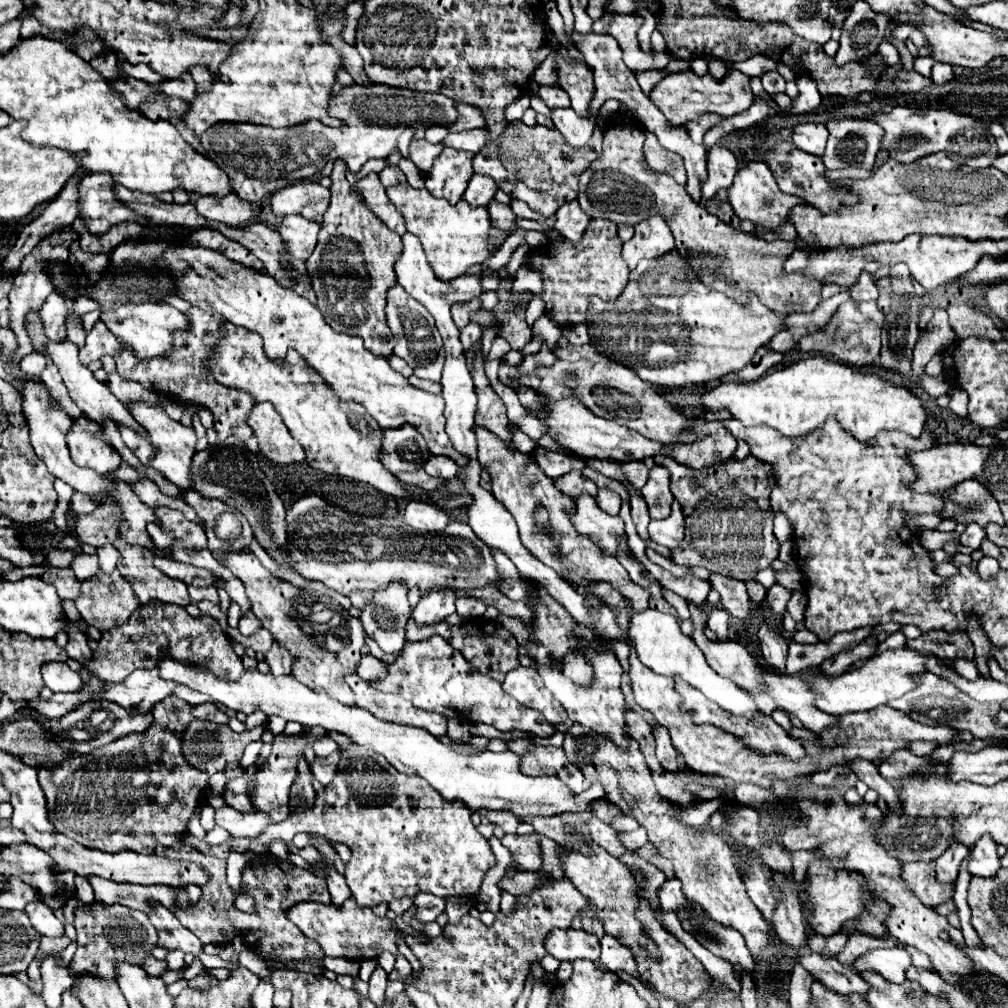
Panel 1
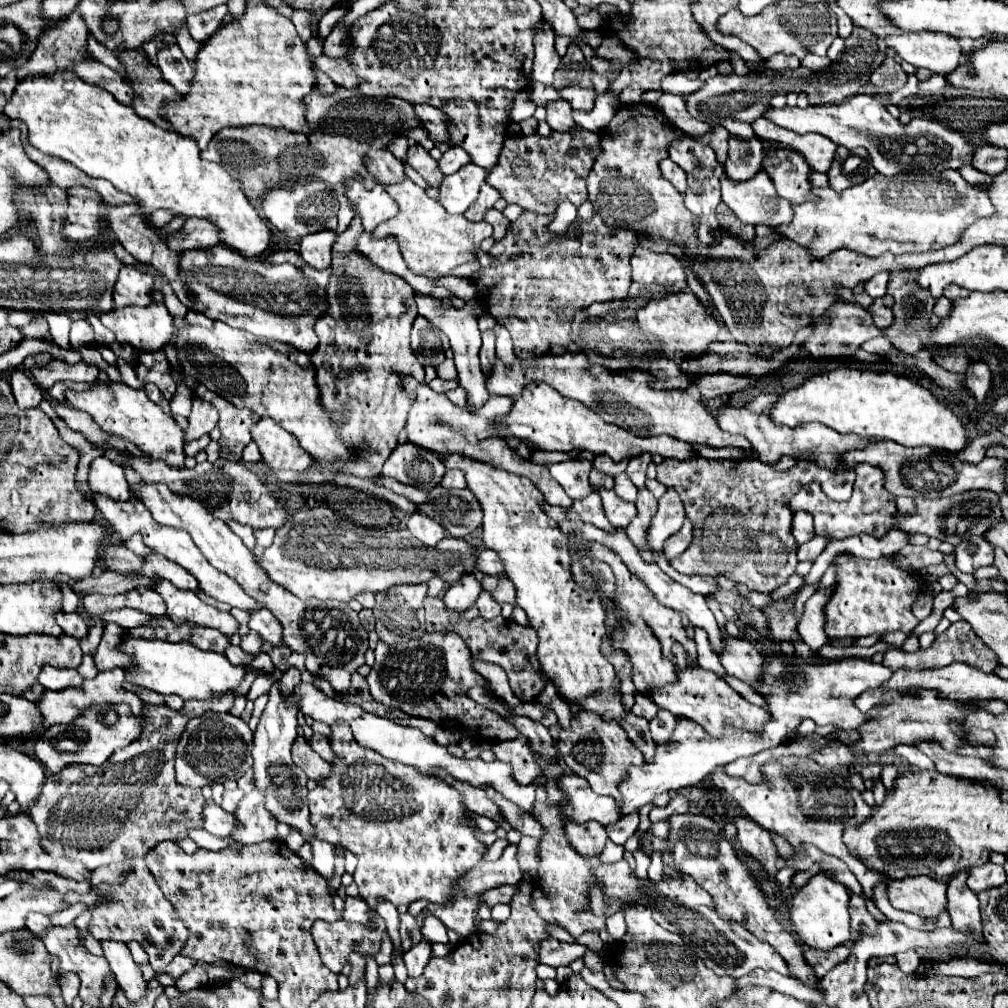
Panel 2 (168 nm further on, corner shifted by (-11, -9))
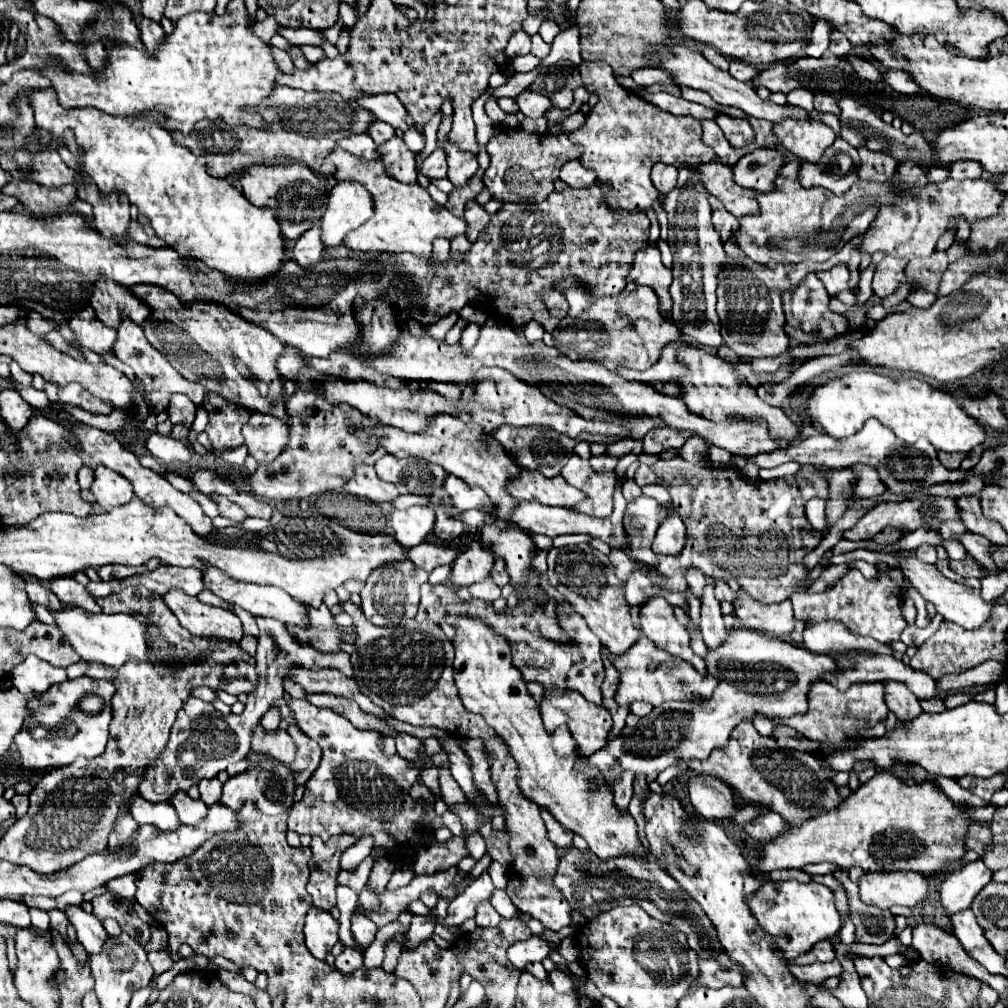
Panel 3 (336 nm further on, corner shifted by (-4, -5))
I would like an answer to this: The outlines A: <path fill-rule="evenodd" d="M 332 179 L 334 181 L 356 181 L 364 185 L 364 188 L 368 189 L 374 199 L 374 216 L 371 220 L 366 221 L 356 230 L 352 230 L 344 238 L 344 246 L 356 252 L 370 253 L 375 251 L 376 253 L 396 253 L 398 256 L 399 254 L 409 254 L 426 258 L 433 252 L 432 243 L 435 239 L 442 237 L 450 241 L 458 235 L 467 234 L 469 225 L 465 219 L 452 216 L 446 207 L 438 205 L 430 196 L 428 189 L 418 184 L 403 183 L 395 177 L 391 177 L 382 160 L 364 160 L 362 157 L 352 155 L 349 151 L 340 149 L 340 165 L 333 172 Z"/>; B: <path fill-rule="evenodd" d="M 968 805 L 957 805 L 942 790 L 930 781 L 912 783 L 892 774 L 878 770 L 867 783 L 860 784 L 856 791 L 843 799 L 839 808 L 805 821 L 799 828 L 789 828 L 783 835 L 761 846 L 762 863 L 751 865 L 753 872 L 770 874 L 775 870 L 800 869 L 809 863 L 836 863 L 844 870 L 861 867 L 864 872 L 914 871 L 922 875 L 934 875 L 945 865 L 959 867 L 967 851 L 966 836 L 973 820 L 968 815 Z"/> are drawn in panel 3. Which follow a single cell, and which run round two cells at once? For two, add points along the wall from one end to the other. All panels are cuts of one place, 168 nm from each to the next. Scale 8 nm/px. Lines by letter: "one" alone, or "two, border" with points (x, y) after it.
A: one
B: one

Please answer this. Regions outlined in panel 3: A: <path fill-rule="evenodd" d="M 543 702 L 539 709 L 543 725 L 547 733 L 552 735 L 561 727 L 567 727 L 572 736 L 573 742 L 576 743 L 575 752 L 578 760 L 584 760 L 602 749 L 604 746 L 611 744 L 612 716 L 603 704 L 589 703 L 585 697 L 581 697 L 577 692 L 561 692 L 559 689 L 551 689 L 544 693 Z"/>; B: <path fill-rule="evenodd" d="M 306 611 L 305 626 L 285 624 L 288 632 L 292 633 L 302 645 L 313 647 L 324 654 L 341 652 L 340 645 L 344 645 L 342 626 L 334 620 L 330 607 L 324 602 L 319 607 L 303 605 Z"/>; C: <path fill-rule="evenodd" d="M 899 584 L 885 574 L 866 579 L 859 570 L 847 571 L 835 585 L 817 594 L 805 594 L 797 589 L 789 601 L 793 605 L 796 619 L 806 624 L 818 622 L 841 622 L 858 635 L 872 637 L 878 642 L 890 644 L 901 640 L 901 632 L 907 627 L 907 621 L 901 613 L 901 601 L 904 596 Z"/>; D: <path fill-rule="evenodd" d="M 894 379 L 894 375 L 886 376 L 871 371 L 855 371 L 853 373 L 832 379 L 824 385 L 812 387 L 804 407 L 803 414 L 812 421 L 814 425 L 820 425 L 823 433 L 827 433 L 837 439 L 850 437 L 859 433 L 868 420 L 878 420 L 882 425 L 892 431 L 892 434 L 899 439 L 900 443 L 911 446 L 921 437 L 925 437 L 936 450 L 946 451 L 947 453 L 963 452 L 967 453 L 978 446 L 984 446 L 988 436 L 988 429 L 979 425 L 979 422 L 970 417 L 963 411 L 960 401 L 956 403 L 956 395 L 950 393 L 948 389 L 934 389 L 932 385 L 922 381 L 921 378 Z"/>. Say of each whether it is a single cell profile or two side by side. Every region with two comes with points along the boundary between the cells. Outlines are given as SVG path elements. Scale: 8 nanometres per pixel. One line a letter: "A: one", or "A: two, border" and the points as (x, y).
A: one
B: one
C: one
D: one

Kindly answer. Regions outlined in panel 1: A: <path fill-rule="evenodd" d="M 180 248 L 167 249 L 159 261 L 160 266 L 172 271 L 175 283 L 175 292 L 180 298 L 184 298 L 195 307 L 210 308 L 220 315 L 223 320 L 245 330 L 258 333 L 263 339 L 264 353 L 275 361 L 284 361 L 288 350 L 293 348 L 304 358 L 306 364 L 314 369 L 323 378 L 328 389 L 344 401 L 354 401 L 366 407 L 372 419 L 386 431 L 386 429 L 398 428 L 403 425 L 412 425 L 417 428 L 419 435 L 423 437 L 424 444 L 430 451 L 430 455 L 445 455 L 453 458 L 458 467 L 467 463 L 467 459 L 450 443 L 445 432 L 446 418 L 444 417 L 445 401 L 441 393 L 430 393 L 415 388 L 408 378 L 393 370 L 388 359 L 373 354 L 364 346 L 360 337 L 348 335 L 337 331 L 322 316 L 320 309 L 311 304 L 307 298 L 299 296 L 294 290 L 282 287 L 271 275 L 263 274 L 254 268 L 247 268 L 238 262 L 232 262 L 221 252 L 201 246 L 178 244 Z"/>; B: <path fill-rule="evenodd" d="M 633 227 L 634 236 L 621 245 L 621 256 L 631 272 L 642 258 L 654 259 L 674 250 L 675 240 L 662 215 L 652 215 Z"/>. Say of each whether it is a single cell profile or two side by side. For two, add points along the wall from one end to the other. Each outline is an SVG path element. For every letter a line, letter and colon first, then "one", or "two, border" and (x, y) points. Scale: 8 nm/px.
A: one
B: one

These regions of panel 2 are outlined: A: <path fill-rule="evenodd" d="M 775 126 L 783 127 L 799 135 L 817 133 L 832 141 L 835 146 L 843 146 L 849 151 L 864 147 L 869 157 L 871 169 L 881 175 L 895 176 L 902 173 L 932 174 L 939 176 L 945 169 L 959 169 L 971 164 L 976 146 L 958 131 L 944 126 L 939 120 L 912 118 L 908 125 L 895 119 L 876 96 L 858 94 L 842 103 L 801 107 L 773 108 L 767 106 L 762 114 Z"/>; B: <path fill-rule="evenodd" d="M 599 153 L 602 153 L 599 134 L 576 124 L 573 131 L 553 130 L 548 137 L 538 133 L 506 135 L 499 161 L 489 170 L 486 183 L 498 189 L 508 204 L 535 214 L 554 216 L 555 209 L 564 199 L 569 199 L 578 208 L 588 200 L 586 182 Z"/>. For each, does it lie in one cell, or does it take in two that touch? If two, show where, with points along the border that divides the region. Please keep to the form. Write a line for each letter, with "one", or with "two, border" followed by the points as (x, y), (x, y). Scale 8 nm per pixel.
A: one
B: one

